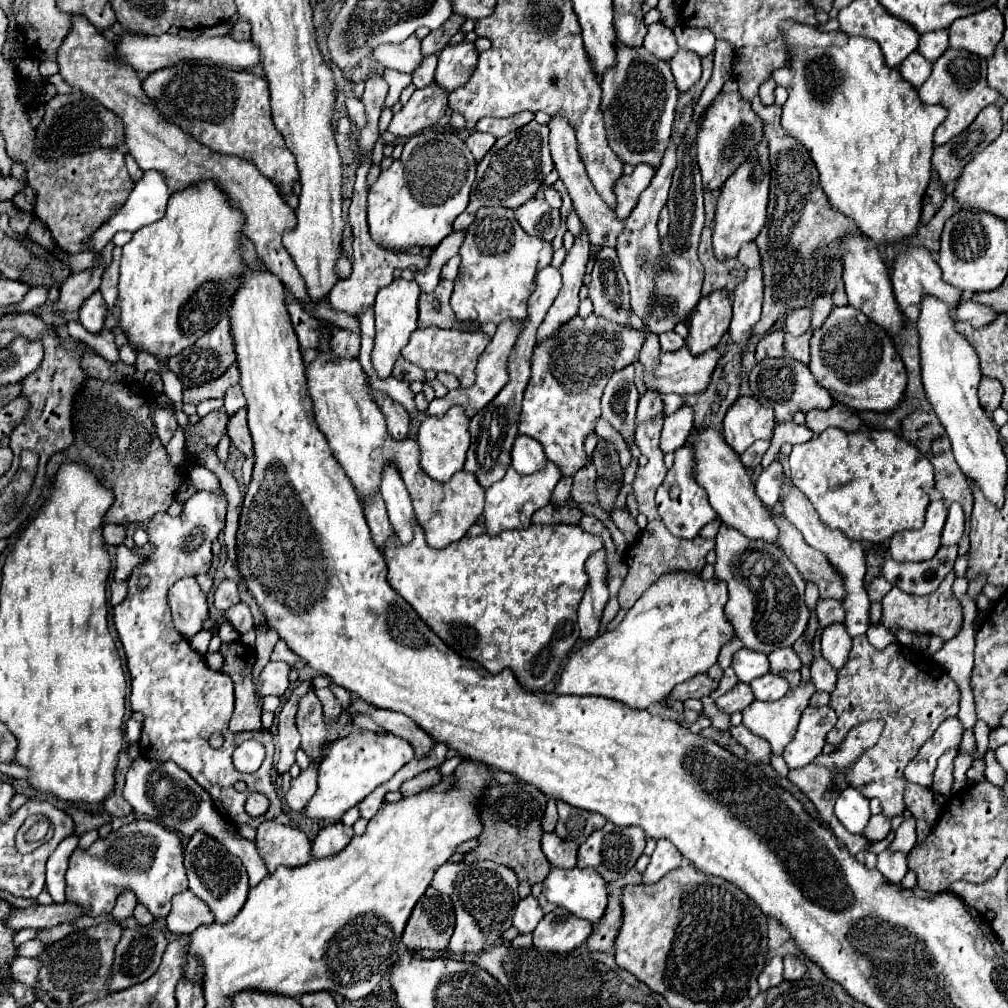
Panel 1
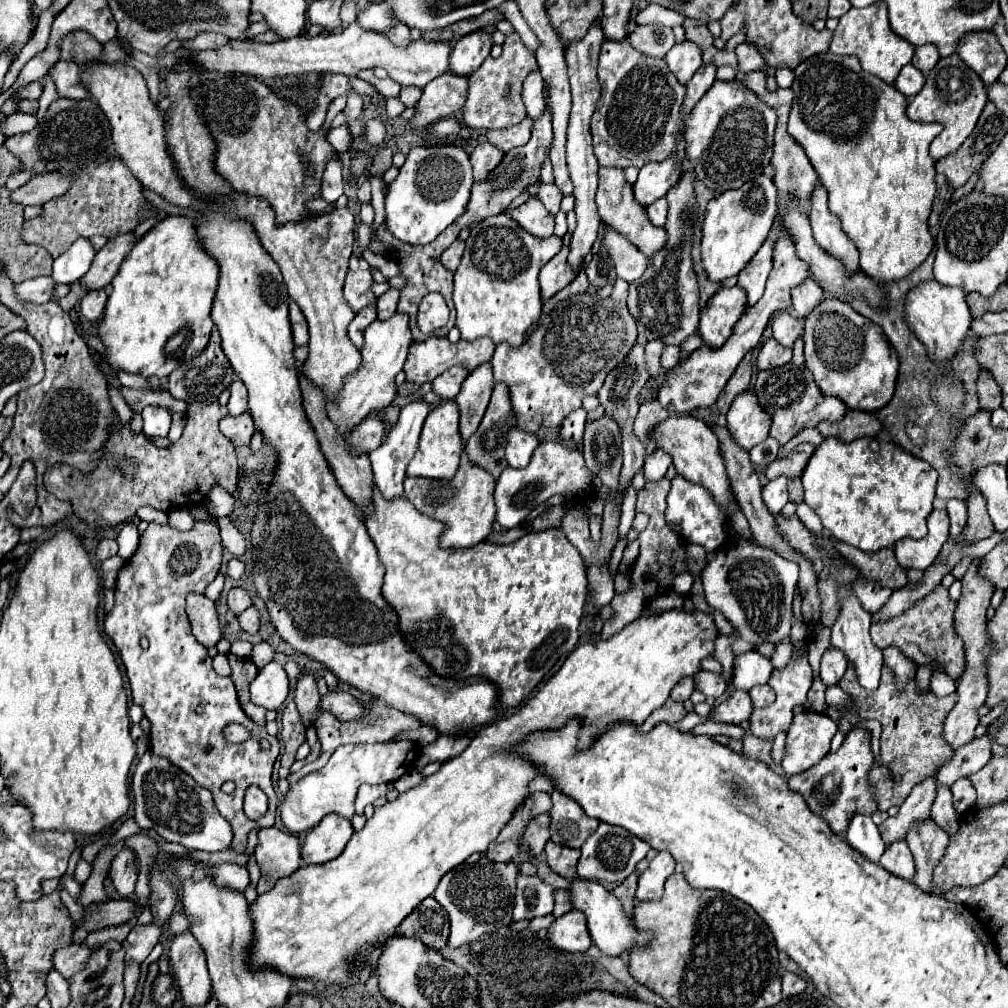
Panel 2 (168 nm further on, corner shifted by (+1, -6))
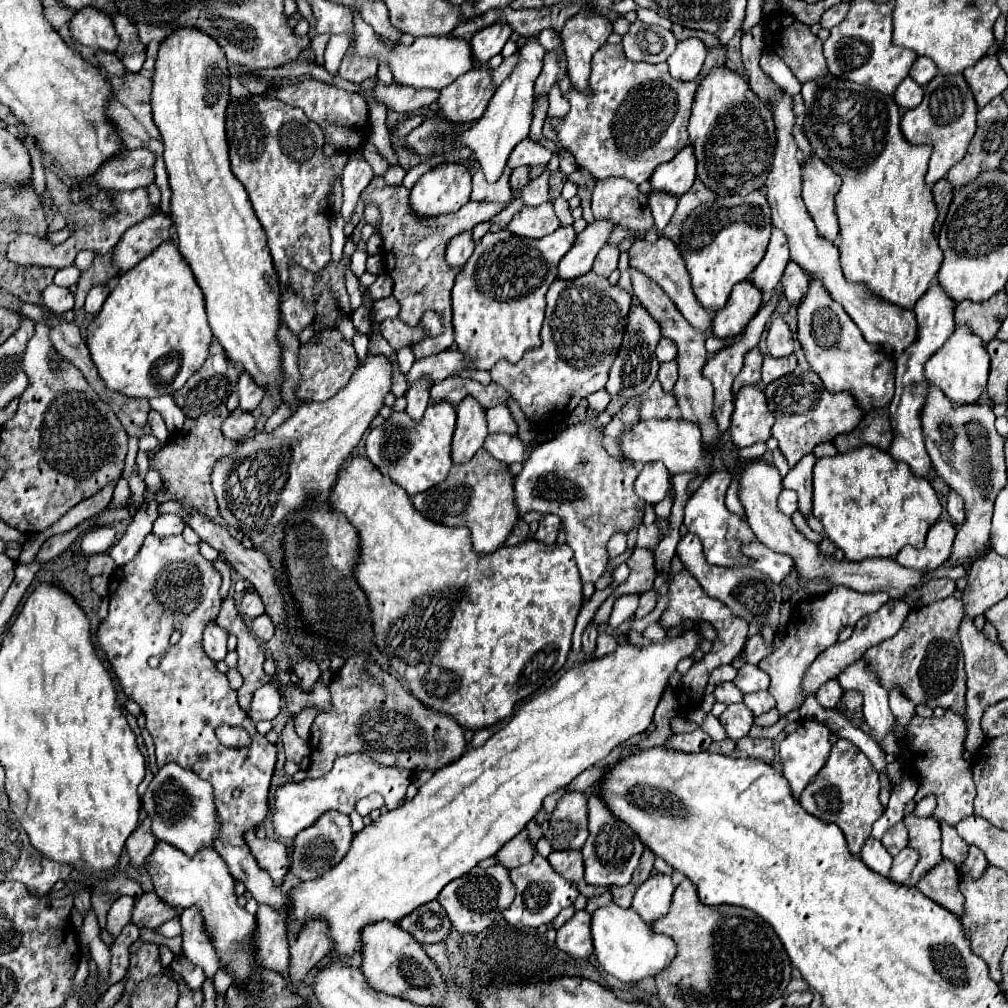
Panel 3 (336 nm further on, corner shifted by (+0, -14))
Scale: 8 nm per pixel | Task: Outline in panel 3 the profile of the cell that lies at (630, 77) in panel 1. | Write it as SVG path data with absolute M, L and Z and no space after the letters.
M605 44L593 56L589 86L593 90L593 96L581 94L575 88L571 88L571 92L567 94L571 110L561 120L555 132L561 146L569 150L579 162L579 166L589 170L597 180L609 176L621 176L635 184L641 184L649 180L649 176L659 164L673 160L673 156L689 144L687 122L691 116L697 84L671 78L665 62L663 64L631 62L625 58L621 44Z

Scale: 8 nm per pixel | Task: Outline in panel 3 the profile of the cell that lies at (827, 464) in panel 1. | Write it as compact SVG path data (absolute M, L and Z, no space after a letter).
M859 446L857 450L833 458L817 460L813 470L813 514L823 524L825 534L845 552L845 558L861 562L867 558L893 558L907 544L923 548L927 530L941 514L941 504L931 484L915 476L907 464L893 460L875 446Z

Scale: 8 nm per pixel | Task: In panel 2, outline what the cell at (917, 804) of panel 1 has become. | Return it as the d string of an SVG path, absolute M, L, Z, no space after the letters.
M932 820L916 824L914 830L910 830L910 834L906 838L906 842L914 854L914 862L916 862L916 874L914 874L912 882L918 888L922 888L924 892L936 890L932 872L946 852L948 838L950 836L944 834L944 830L940 830Z

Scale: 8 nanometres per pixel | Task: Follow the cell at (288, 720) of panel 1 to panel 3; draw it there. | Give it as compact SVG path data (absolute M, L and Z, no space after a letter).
M291 718L287 720L287 724L285 724L283 732L281 732L281 740L283 740L285 756L287 756L287 760L291 760L291 762L301 764L301 760L309 754L309 744L303 742L303 740L297 736Z

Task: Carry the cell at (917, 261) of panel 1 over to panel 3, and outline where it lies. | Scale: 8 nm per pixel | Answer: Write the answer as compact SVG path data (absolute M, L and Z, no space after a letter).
M955 326L953 334L947 338L941 350L937 350L925 364L927 380L937 388L941 388L941 392L957 404L977 402L985 390L987 374L989 374L989 354L983 348L981 338L977 338L969 330L969 326Z

